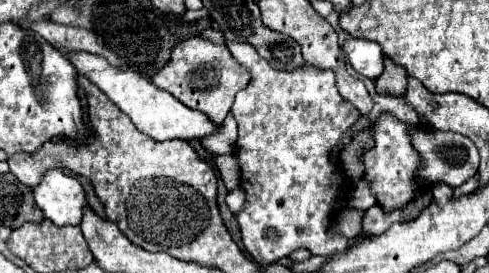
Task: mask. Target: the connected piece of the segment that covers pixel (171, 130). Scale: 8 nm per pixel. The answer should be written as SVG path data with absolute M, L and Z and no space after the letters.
M78 52L78 54L70 54L68 58L80 74L84 74L92 84L96 84L124 114L130 116L130 120L134 122L134 126L138 130L142 130L144 134L148 134L150 138L154 138L158 142L174 140L174 138L198 140L198 138L204 138L206 134L212 134L218 130L218 126L210 124L206 114L198 112L198 110L190 110L188 106L178 102L172 94L156 88L150 80L142 78L142 74L138 74L136 70L118 70L118 68L110 66L106 62L106 58L100 58L94 54Z

